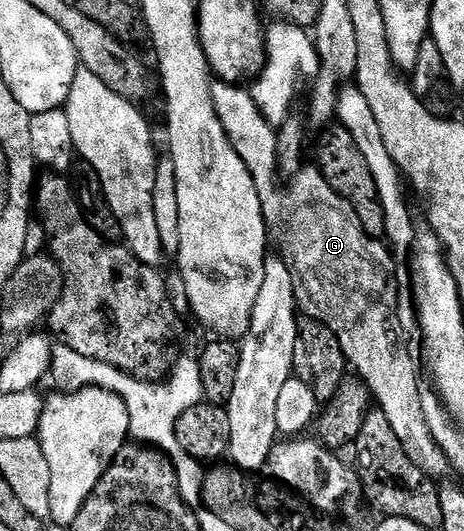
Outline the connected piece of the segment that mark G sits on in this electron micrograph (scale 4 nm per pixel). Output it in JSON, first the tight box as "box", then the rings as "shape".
{"box":[212,79,448,479],"shape":[[[221,79],[215,80],[212,85],[214,91],[214,106],[216,107],[216,115],[220,119],[220,123],[224,127],[224,131],[228,135],[228,139],[232,143],[232,147],[236,151],[236,155],[240,155],[240,159],[244,159],[244,167],[248,167],[248,171],[252,175],[252,179],[256,183],[256,195],[260,195],[260,207],[262,214],[266,220],[266,227],[269,236],[283,249],[284,260],[290,267],[290,274],[294,276],[294,298],[298,301],[298,311],[303,318],[319,321],[324,327],[328,327],[328,331],[332,331],[332,335],[336,335],[336,339],[340,343],[340,347],[344,351],[349,368],[353,370],[357,376],[361,377],[363,383],[369,387],[371,393],[374,394],[374,400],[377,408],[384,411],[384,415],[388,415],[388,423],[392,426],[392,431],[396,431],[396,439],[400,439],[400,447],[404,447],[404,455],[408,455],[408,459],[416,467],[420,467],[420,471],[424,471],[431,479],[439,479],[446,473],[446,465],[448,466],[448,458],[446,453],[436,443],[436,439],[432,435],[432,431],[428,431],[428,423],[424,419],[424,409],[422,407],[422,393],[418,389],[418,375],[414,371],[414,363],[409,355],[402,350],[402,341],[398,338],[400,334],[400,326],[396,320],[396,309],[392,304],[392,293],[390,297],[390,257],[392,253],[389,248],[379,238],[370,237],[364,231],[364,223],[360,223],[360,219],[356,215],[356,211],[352,207],[352,203],[348,203],[336,191],[332,191],[329,187],[322,187],[318,197],[306,185],[298,185],[289,193],[288,190],[282,189],[282,185],[278,182],[280,178],[280,166],[278,163],[278,134],[275,126],[268,123],[268,119],[264,119],[264,115],[260,111],[260,107],[256,107],[256,103],[252,99],[252,95],[245,88],[239,87],[234,83],[227,83]]]}

